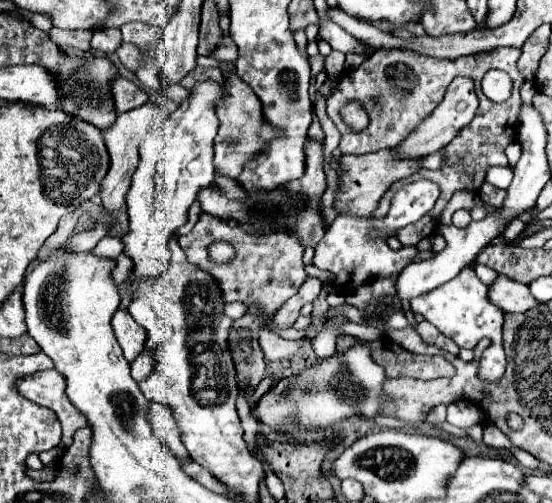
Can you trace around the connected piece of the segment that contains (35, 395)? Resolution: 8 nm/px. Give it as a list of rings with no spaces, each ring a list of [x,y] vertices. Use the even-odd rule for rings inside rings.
[[[47,369],[47,371],[39,371],[37,375],[23,377],[21,381],[17,381],[17,389],[23,397],[43,407],[49,407],[51,411],[57,413],[57,419],[63,425],[63,439],[61,439],[63,449],[71,445],[73,433],[77,429],[89,425],[89,421],[81,415],[81,411],[77,411],[69,401],[65,393],[65,377],[55,369]]]

